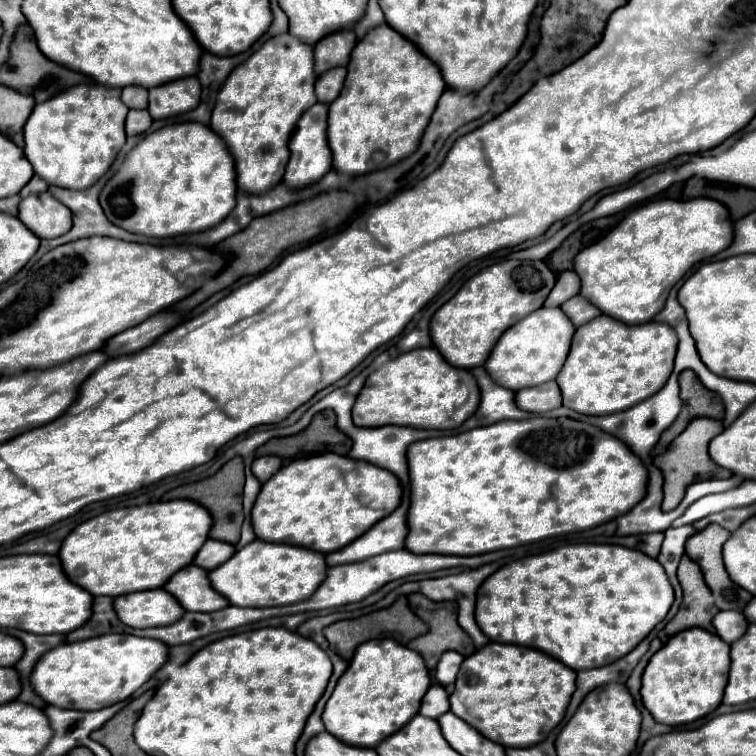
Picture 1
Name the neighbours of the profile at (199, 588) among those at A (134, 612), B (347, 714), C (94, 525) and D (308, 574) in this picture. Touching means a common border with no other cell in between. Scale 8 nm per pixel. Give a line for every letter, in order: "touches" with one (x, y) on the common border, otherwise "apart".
A: touches (175, 598)
B: apart
C: touches (175, 573)
D: touches (217, 589)

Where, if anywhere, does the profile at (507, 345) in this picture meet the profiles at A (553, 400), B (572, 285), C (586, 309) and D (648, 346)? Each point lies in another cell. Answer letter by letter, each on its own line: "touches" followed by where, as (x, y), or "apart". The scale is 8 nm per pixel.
A: touches (535, 385)
B: touches (552, 306)
C: touches (568, 317)
D: touches (567, 355)

